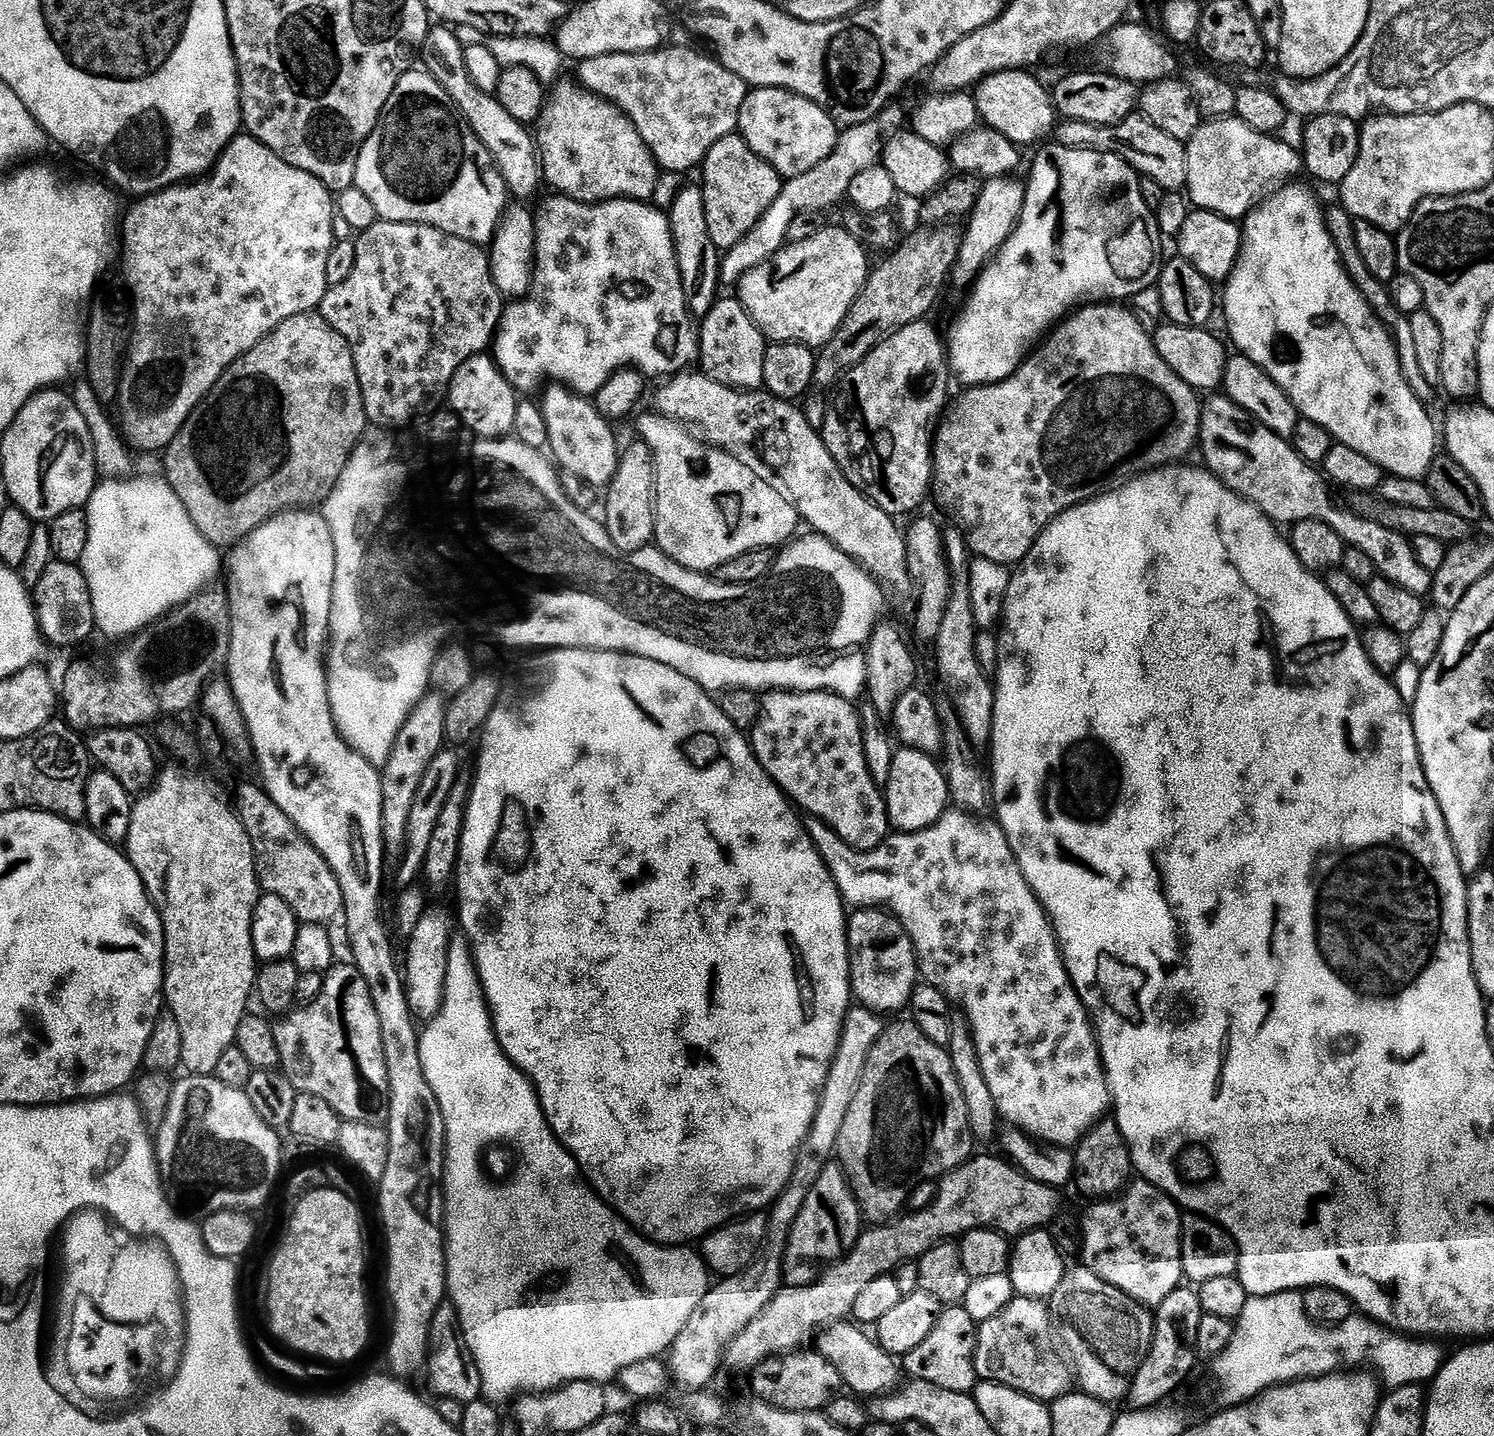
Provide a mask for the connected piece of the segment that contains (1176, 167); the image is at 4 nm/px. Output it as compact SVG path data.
M1142 114L1130 115L1114 126L1090 126L1090 122L1064 120L1054 136L1064 147L1113 152L1115 156L1121 156L1143 179L1158 182L1165 193L1172 194L1179 188L1181 191L1188 183L1188 149L1185 141L1170 138L1166 130L1158 130L1158 126L1154 126L1154 122Z

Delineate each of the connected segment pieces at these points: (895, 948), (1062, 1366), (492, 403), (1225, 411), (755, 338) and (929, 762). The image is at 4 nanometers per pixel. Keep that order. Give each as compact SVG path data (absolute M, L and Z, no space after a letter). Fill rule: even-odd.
M865 908L847 917L848 965L853 997L877 1014L900 1012L912 1002L912 992L918 983L916 947L900 919L887 910Z
M1017 1296L994 1318L983 1321L976 1334L976 1374L981 1381L997 1380L1035 1400L1051 1402L1073 1391L1074 1378L1052 1341L1054 1312L1044 1300Z
M481 354L462 362L454 370L454 378L448 384L446 404L452 407L451 415L473 437L485 440L498 440L507 437L515 429L518 393L491 355Z
M1209 396L1212 397L1203 401L1200 410L1198 448L1201 453L1204 451L1203 463L1207 471L1216 479L1221 480L1230 491L1258 506L1258 510L1262 510L1262 514L1269 516L1277 526L1291 526L1307 520L1326 522L1344 539L1348 548L1362 550L1362 554L1374 562L1377 573L1383 579L1421 598L1431 593L1433 573L1424 569L1423 562L1412 549L1413 541L1409 537L1400 532L1391 532L1386 526L1358 516L1347 507L1336 508L1328 493L1329 485L1325 477L1285 437L1262 426L1227 396Z
M717 299L716 304L699 321L700 359L698 368L714 382L743 390L764 388L764 371L769 341L754 318L740 305L739 299Z
M901 747L895 753L889 770L888 783L883 785L888 807L888 823L896 832L917 832L937 824L950 804L948 777L933 757L913 748Z

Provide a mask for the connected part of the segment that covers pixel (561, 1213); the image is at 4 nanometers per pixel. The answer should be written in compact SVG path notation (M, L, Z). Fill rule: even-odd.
M453 935L448 947L448 969L440 1015L425 1027L428 1029L423 1029L419 1033L421 1064L424 1067L426 1082L433 1090L434 1098L437 1099L442 1118L445 1120L444 1262L448 1279L446 1296L456 1307L467 1355L472 1357L472 1363L480 1372L483 1399L489 1402L501 1402L500 1400L512 1402L521 1394L549 1393L553 1389L563 1388L566 1384L578 1383L580 1380L603 1385L606 1380L615 1381L619 1373L628 1366L644 1359L663 1357L671 1349L686 1322L690 1322L690 1314L698 1310L709 1290L710 1269L699 1251L692 1249L691 1252L688 1249L691 1247L688 1246L665 1246L649 1240L647 1236L637 1232L627 1220L617 1215L603 1199L598 1198L596 1189L588 1183L576 1159L561 1146L559 1136L552 1135L552 1128L544 1117L540 1100L533 1094L531 1080L504 1053L491 1019L485 1018L489 1015L488 1002L484 998L484 985L480 983L477 964L478 960L473 953L472 945L463 935ZM466 1078L472 1082L470 1084L464 1082ZM446 1084L450 1084L450 1090L456 1092L454 1098L446 1096L444 1090ZM536 1128L546 1137L536 1136ZM519 1160L520 1165L517 1166L516 1173L505 1184L495 1184L494 1181L488 1180L488 1164L516 1164Z

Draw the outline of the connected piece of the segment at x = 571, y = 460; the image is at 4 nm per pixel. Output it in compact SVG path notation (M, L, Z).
M591 399L584 404L572 404L572 400L568 400L568 404L548 404L548 412L552 412L550 452L555 463L565 473L576 475L590 487L607 489L622 455L621 445L616 445L616 436L612 433L613 425L604 419Z

